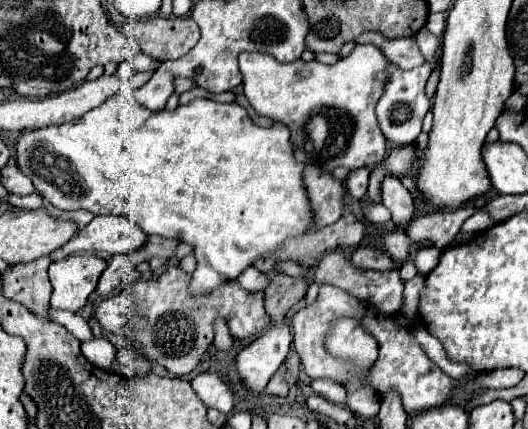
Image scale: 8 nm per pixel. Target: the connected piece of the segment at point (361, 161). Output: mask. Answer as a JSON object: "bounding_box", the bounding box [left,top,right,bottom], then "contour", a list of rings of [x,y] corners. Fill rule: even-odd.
{"bounding_box":[238,45,390,171],"contour":[[[356,45],[354,51],[334,65],[318,61],[294,61],[278,63],[268,53],[242,53],[238,57],[240,71],[244,75],[244,95],[258,115],[282,121],[290,129],[290,143],[294,157],[302,163],[320,165],[332,171],[342,165],[346,169],[374,167],[386,157],[386,139],[376,123],[374,107],[382,95],[386,75],[384,69],[390,63],[384,53],[374,45]],[[324,115],[328,121],[328,135],[322,143],[314,143],[308,129],[312,119]],[[338,133],[350,133],[346,151],[338,153]]]}

